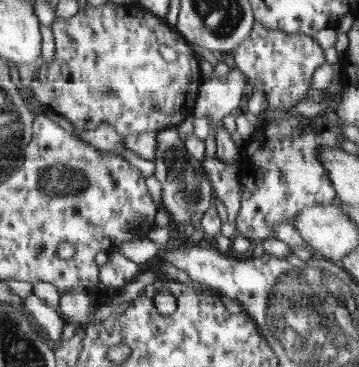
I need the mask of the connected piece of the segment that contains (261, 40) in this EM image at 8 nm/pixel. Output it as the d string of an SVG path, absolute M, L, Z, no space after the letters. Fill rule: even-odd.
M256 20L249 39L234 51L234 62L236 68L246 76L248 84L264 92L268 101L267 108L276 108L282 114L290 114L290 110L308 96L313 74L327 62L327 58L315 37L267 29L262 22Z

